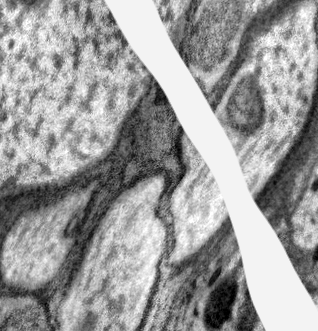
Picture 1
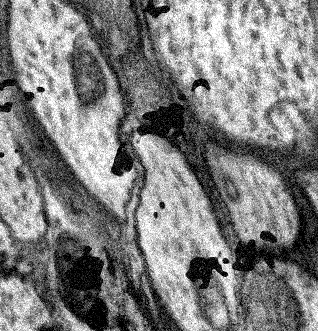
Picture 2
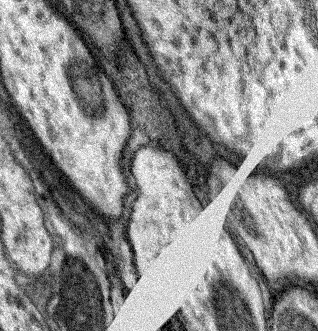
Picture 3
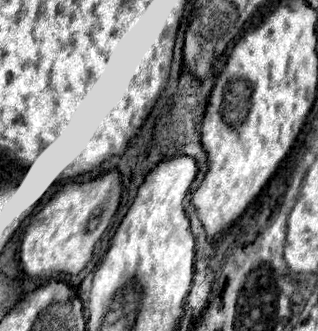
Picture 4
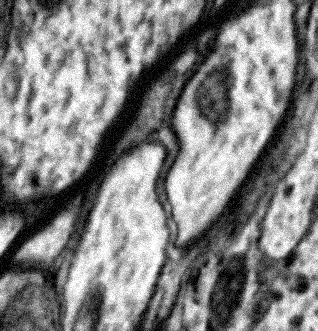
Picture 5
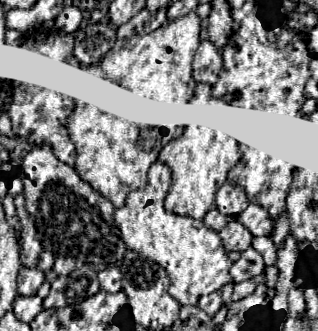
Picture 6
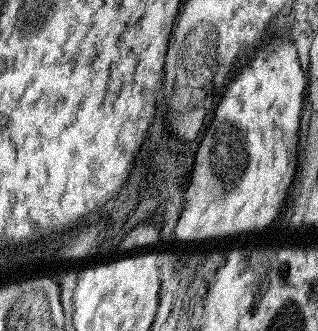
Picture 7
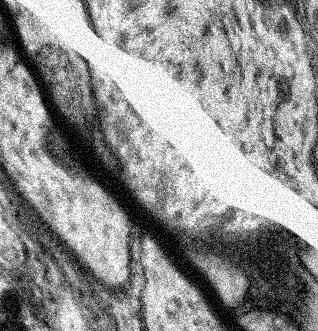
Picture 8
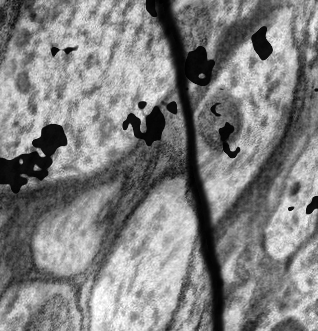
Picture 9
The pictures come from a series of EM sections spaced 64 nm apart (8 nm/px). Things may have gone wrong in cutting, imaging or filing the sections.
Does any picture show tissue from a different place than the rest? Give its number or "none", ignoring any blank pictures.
6

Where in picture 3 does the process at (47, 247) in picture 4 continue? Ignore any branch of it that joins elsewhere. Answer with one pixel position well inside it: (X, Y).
(282, 240)

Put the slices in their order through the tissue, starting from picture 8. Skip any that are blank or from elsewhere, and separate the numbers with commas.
8, 7, 9, 1, 5, 2, 4, 3

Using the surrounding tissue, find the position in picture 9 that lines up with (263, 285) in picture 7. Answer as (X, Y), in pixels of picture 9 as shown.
(263, 298)

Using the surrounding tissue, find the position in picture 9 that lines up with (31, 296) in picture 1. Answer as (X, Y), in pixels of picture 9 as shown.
(62, 283)

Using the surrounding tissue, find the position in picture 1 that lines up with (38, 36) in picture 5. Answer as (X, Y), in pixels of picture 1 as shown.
(14, 29)

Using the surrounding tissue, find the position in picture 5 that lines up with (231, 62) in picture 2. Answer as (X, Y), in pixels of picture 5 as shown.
(101, 109)

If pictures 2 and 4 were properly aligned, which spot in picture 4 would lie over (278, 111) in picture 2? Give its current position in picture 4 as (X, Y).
(28, 128)

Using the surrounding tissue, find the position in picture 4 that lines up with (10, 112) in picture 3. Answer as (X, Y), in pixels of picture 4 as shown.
(313, 122)

